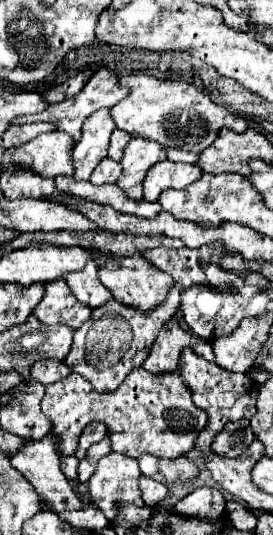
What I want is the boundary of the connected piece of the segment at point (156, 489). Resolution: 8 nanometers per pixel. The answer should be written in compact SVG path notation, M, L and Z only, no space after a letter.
M145 475L139 477L139 489L141 489L141 497L143 497L145 505L157 505L157 503L161 503L161 501L167 497L167 493L169 493L169 489L167 489L163 483L159 483L159 481L155 481L155 479L149 479L149 477L145 477Z

